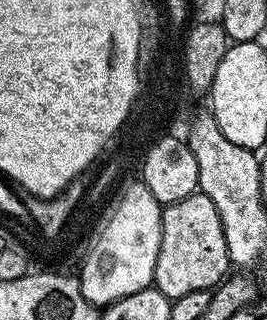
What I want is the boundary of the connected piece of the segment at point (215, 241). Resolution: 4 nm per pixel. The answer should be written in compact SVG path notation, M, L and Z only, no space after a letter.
M199 191L163 208L160 255L156 255L153 288L171 299L192 291L213 290L222 284L231 269L224 227L208 195Z

